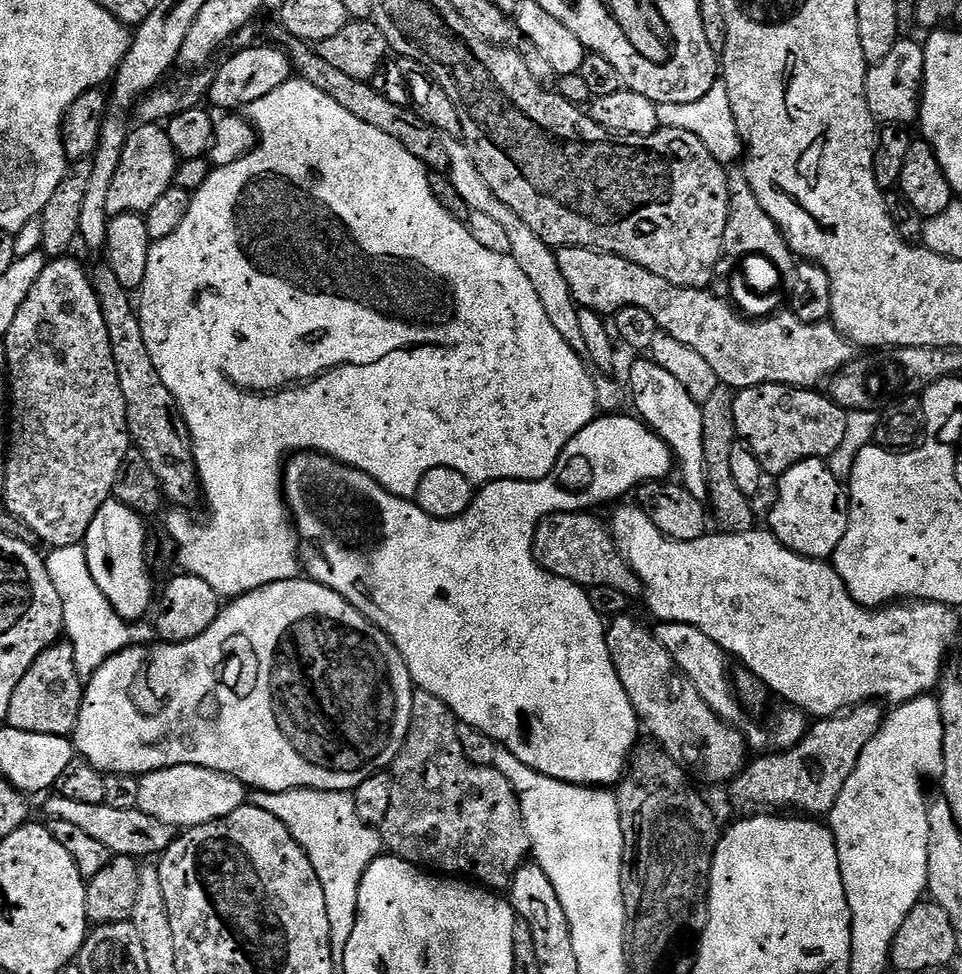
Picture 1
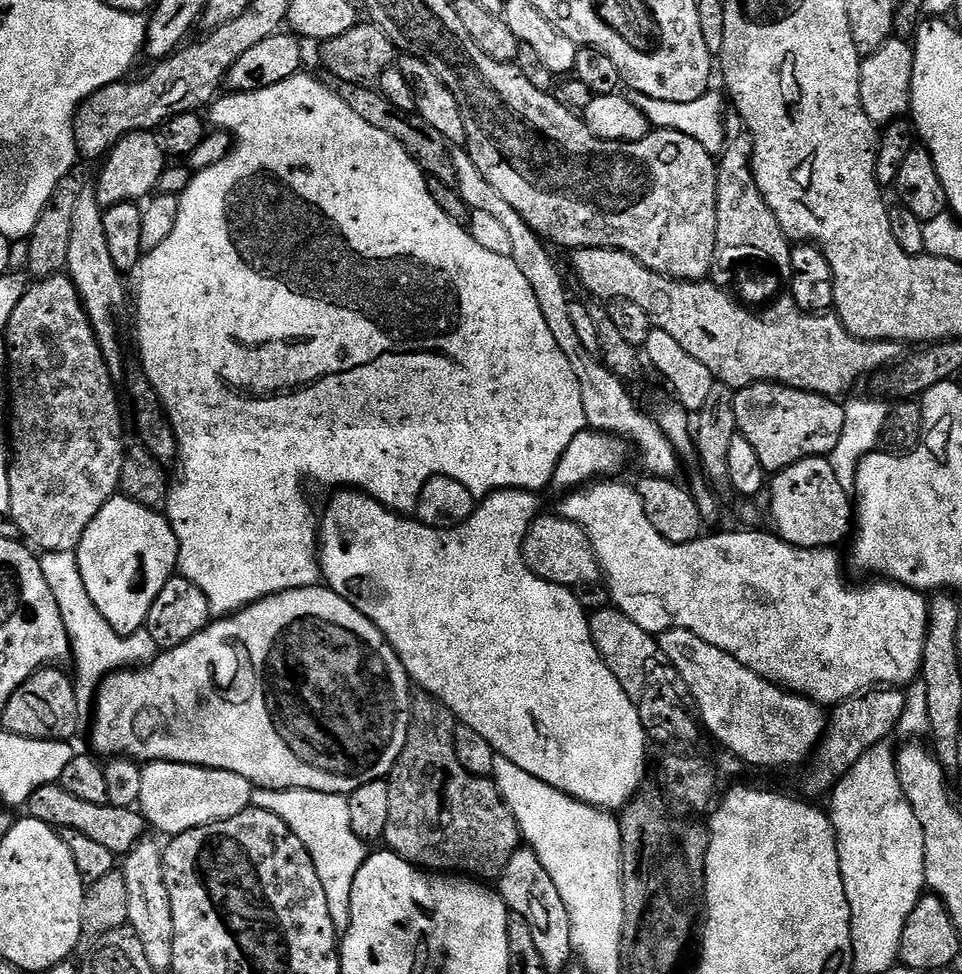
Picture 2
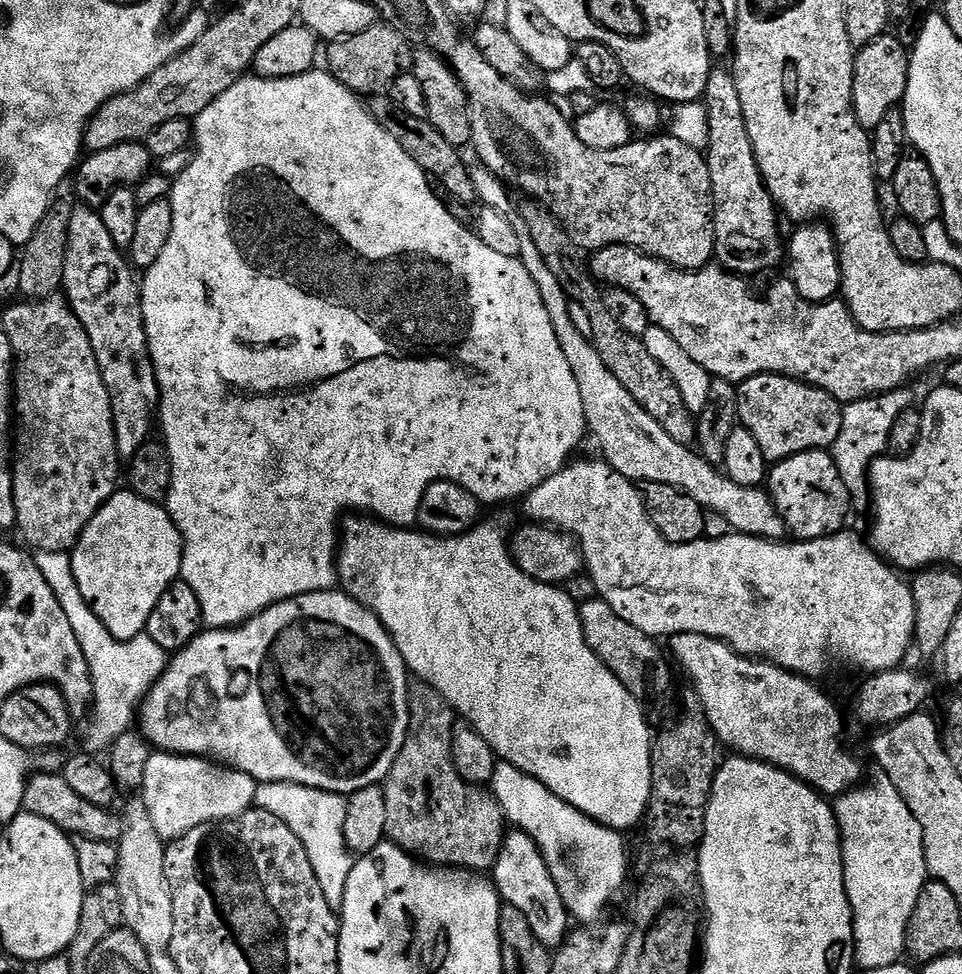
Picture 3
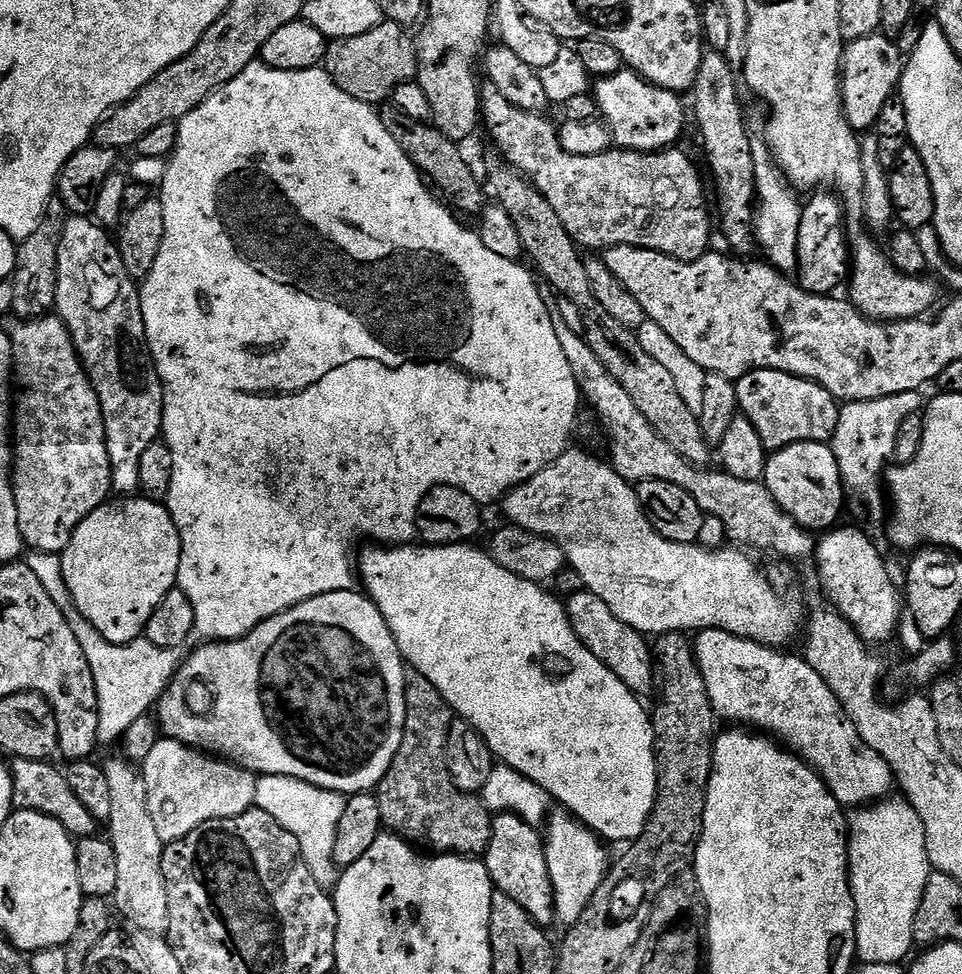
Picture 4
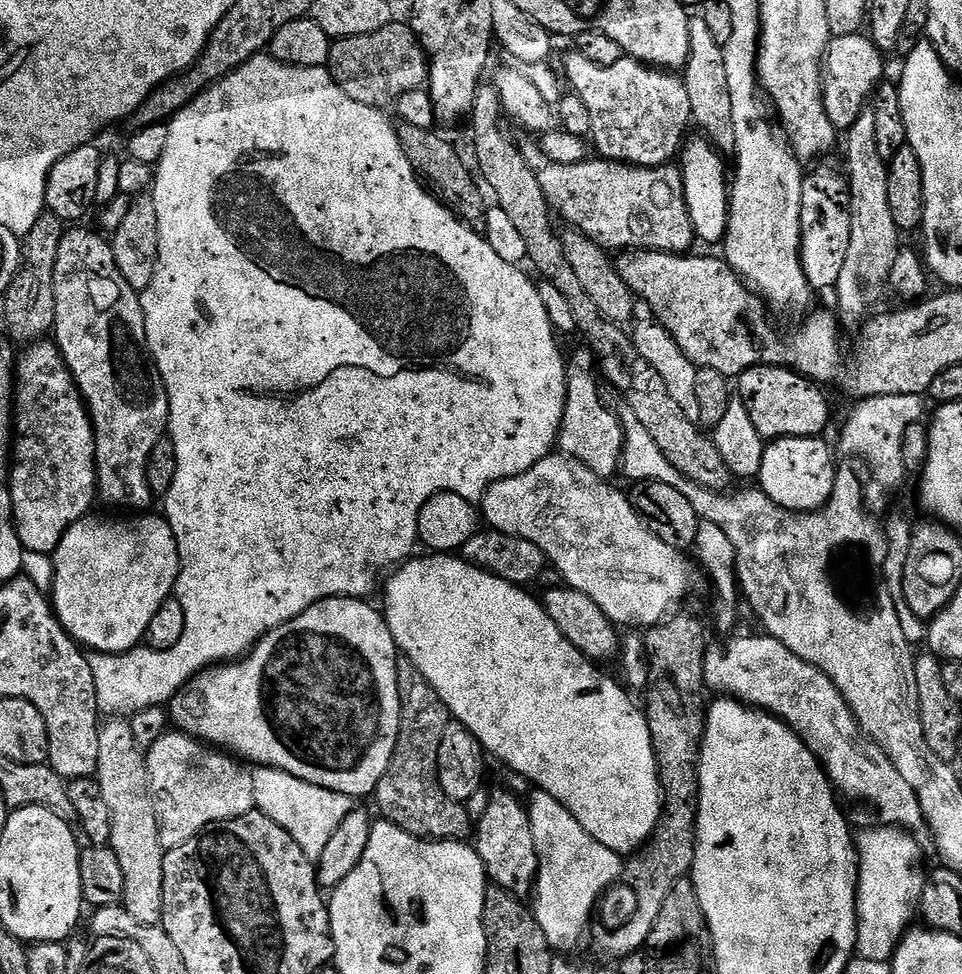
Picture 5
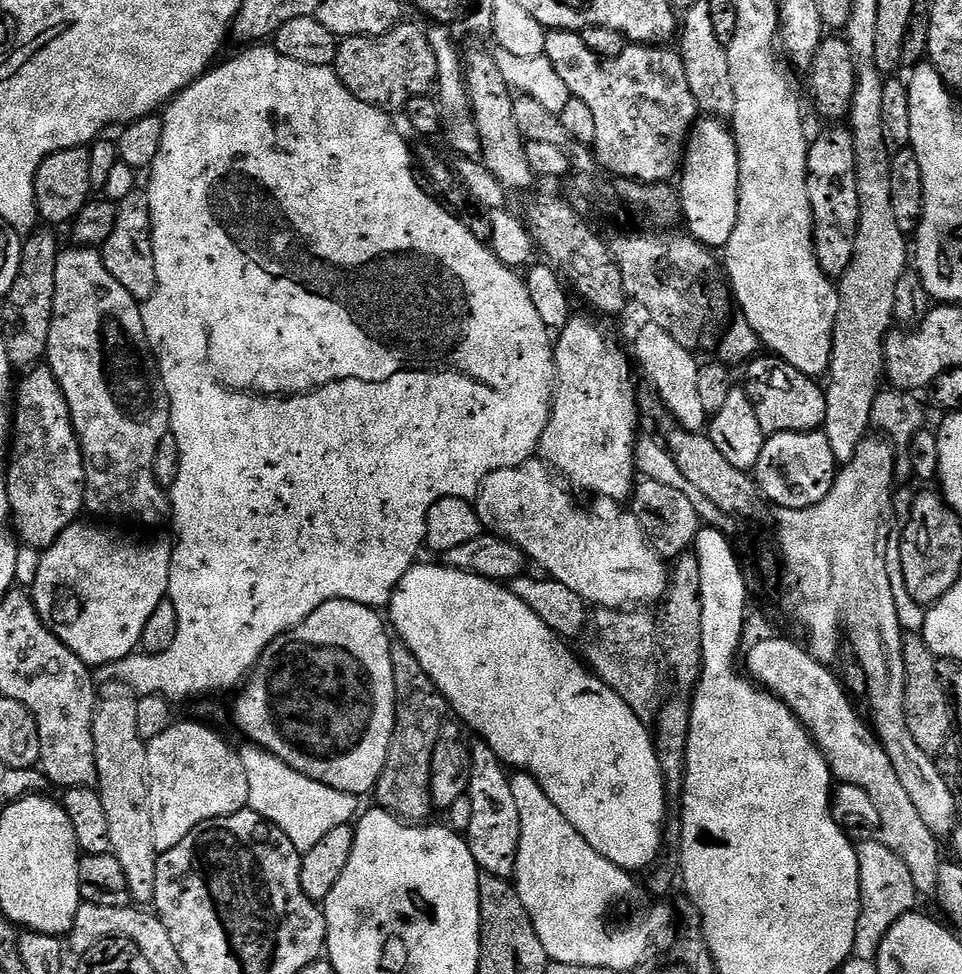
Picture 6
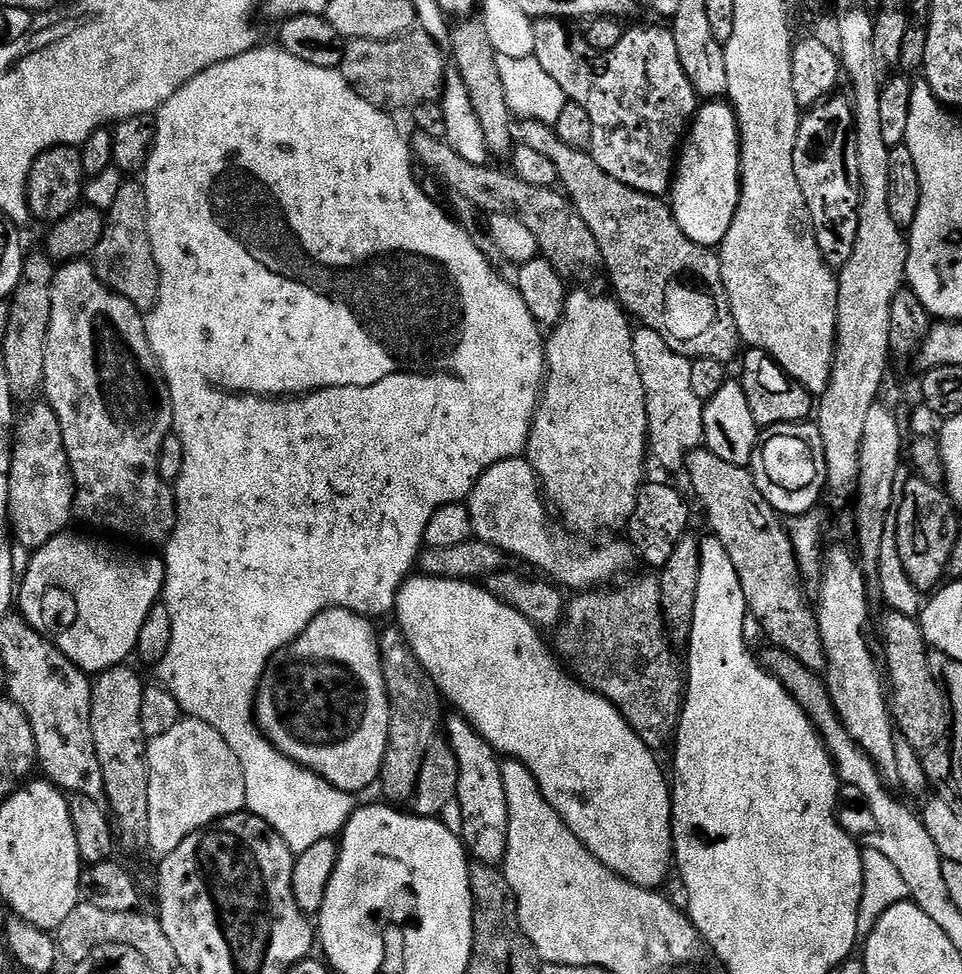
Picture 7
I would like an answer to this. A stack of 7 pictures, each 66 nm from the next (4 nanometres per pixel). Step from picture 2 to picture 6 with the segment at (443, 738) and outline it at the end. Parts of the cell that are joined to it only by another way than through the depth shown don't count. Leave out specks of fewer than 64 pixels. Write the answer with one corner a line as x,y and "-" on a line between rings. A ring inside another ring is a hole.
393,643
390,662
394,662
396,721
390,750
386,754
386,766
382,766
382,774
374,789
375,803
398,820
424,822
434,812
430,794
430,762
434,758
440,728
446,722
446,705
430,674
422,670
418,658
410,654
405,644

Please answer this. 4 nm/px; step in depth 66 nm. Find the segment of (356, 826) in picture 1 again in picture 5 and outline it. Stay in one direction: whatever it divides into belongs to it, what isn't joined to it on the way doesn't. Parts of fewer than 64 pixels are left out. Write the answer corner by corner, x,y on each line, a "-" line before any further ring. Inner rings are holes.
257,767
252,772
252,785
256,808
278,822
310,858
320,857
330,836
354,808
353,797
302,782
302,778
294,778
294,774
286,774
277,768

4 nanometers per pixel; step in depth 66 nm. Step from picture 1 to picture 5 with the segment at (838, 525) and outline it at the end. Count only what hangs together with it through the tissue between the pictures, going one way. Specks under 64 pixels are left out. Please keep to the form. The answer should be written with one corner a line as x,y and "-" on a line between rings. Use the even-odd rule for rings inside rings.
807,436
806,438
782,438
771,441
762,454
762,470
758,487
778,506
792,512
817,512
824,507
836,485
837,461
832,461
827,439

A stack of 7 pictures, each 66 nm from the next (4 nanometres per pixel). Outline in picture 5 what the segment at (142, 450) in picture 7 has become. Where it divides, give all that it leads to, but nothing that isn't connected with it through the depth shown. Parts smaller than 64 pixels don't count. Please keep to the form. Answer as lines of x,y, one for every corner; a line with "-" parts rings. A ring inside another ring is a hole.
72,226
65,231
62,246
58,246
58,262
54,262
54,343
92,418
92,429
96,435
96,491
99,499
116,508
148,510
154,503
154,497
146,478
146,466
154,446
165,439
168,431
166,386
152,363
152,355
148,353
141,293
135,292
130,282
122,278
114,262
111,243
99,231
87,232
80,227
84,226

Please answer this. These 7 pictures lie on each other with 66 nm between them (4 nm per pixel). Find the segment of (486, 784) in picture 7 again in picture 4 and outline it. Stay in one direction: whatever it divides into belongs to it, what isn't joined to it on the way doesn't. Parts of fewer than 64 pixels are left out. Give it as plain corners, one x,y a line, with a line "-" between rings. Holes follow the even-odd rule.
502,812
492,817
492,837
488,851
484,853
484,864
492,879
495,891
504,892
535,924
548,926
556,920
556,903
552,897
552,883
546,866
544,841
535,827
526,823
513,812

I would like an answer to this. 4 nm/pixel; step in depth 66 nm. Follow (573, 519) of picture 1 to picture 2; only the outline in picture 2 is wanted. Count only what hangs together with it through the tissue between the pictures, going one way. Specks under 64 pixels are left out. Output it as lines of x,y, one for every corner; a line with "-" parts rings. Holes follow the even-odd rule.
559,514
537,516
524,539
524,561
534,574
538,574
538,578
565,586
592,584
602,576
596,551
586,530

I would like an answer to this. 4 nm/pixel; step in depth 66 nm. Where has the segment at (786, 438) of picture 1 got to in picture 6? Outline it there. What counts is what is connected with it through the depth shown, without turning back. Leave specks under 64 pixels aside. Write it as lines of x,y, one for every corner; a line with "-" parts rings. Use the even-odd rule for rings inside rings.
760,354
747,361
742,387
748,393
758,426
765,434
774,432
814,432
826,416
824,388
813,377
794,370
786,361
771,354

